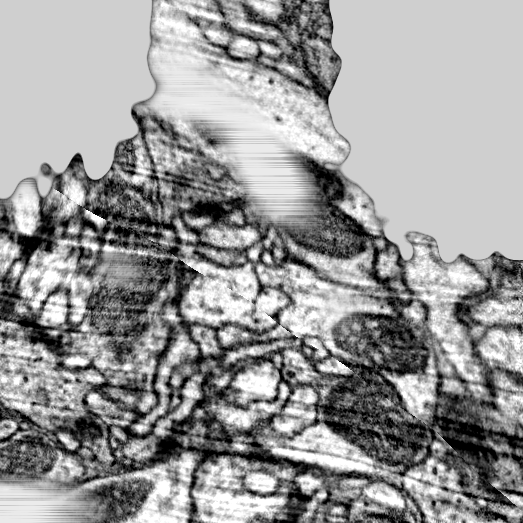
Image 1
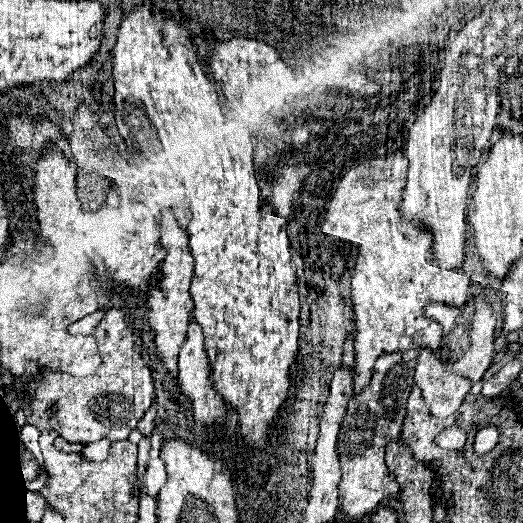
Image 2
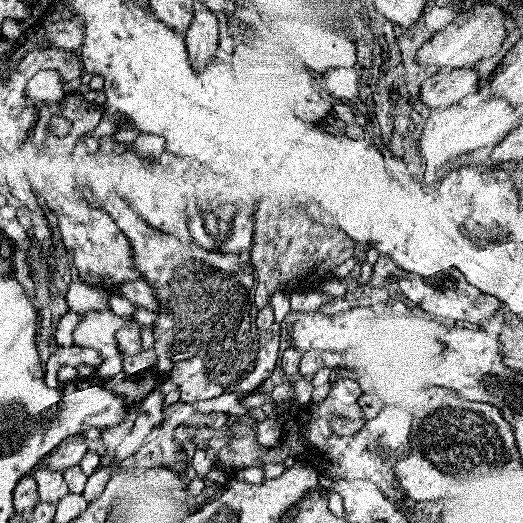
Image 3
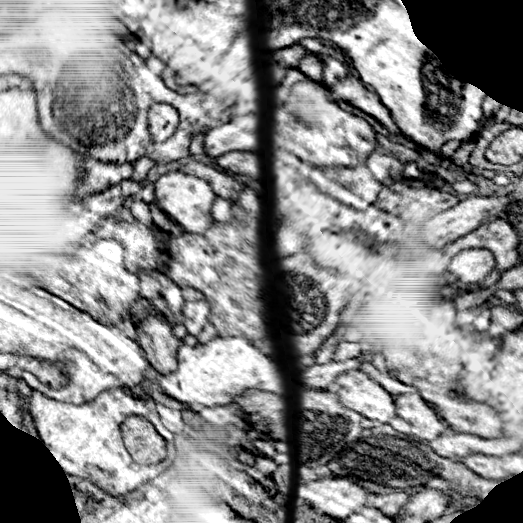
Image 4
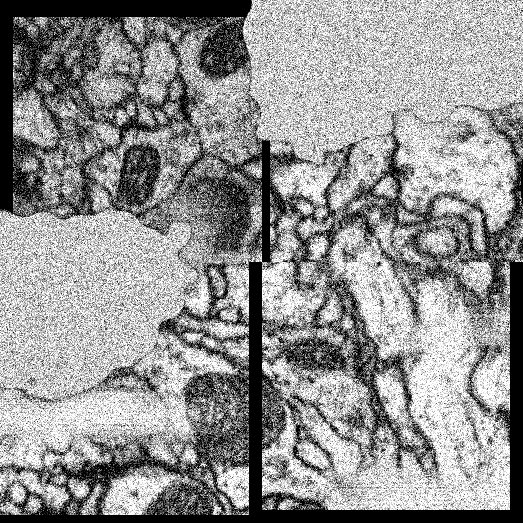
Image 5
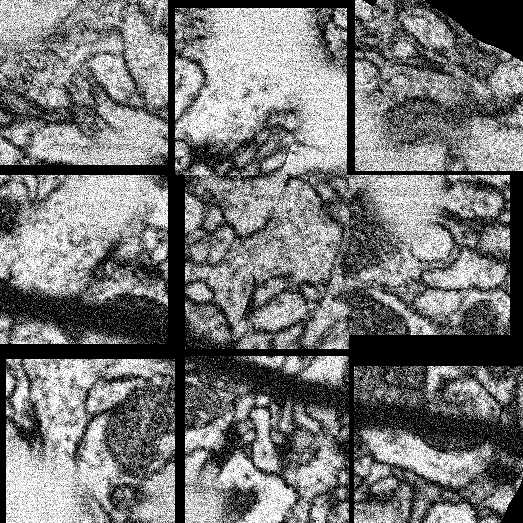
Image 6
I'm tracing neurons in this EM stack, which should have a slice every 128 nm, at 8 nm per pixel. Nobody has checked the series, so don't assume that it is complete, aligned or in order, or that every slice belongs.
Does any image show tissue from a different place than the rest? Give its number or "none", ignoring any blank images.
2

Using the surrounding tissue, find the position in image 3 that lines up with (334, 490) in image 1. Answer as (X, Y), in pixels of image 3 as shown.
(417, 521)

